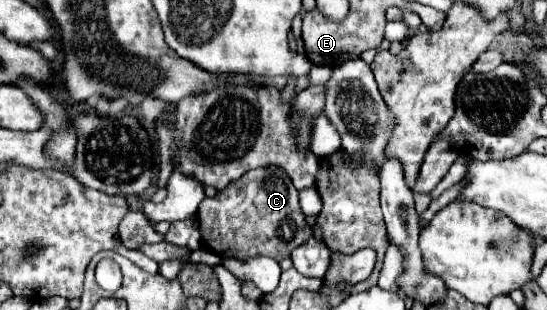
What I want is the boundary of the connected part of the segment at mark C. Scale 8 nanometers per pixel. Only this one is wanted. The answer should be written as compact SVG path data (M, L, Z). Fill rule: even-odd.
M281 167L253 169L229 183L229 187L219 191L213 199L207 197L199 207L199 231L203 247L223 259L239 261L261 255L281 261L309 237L309 225L299 205L299 193Z

